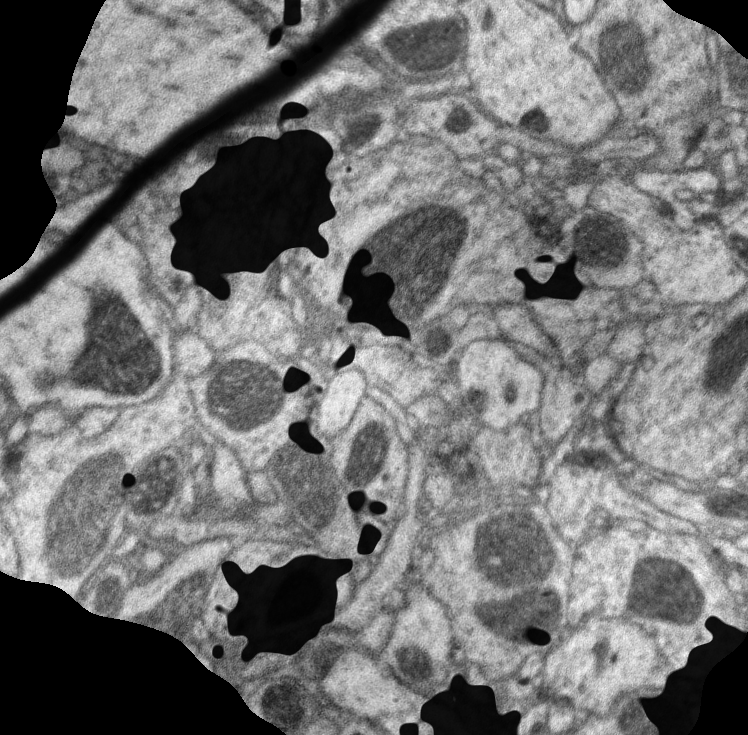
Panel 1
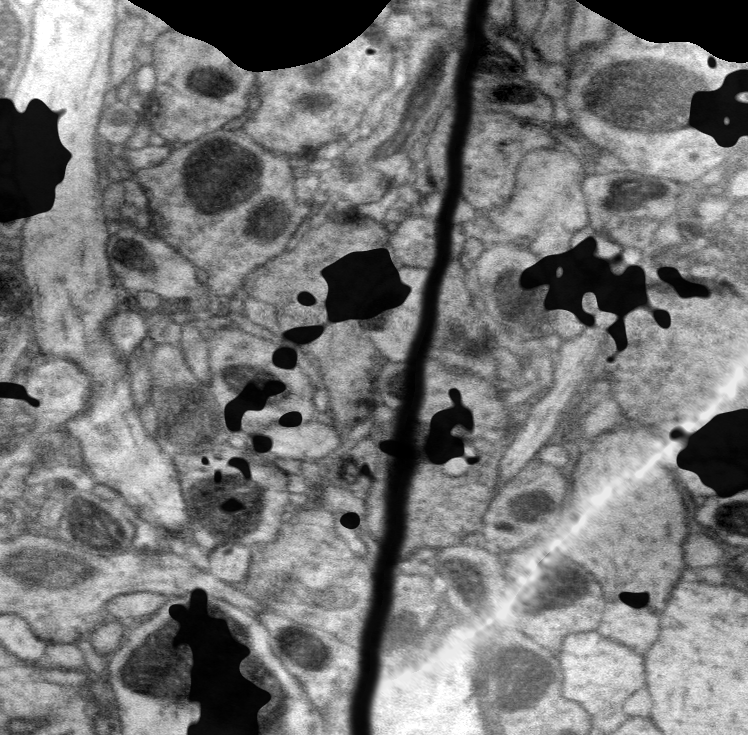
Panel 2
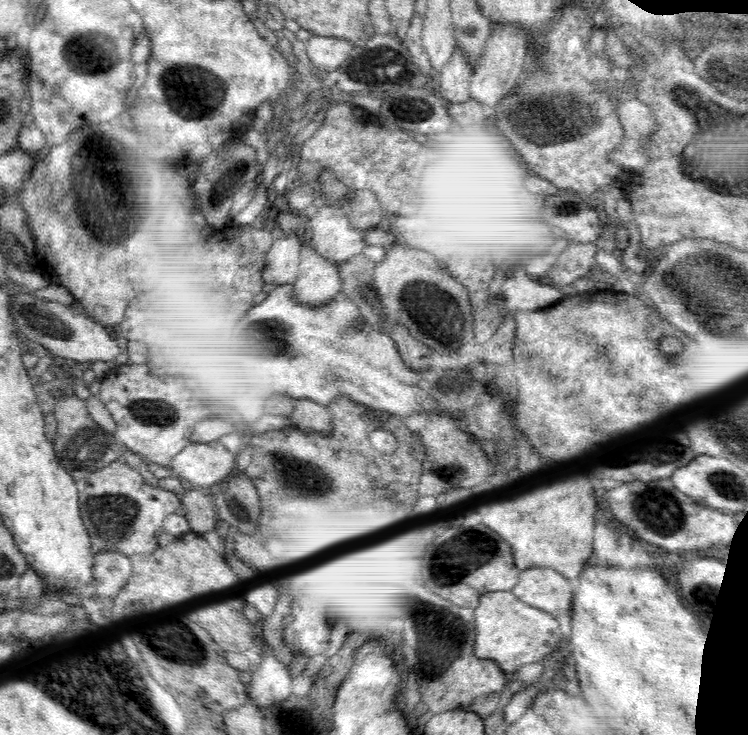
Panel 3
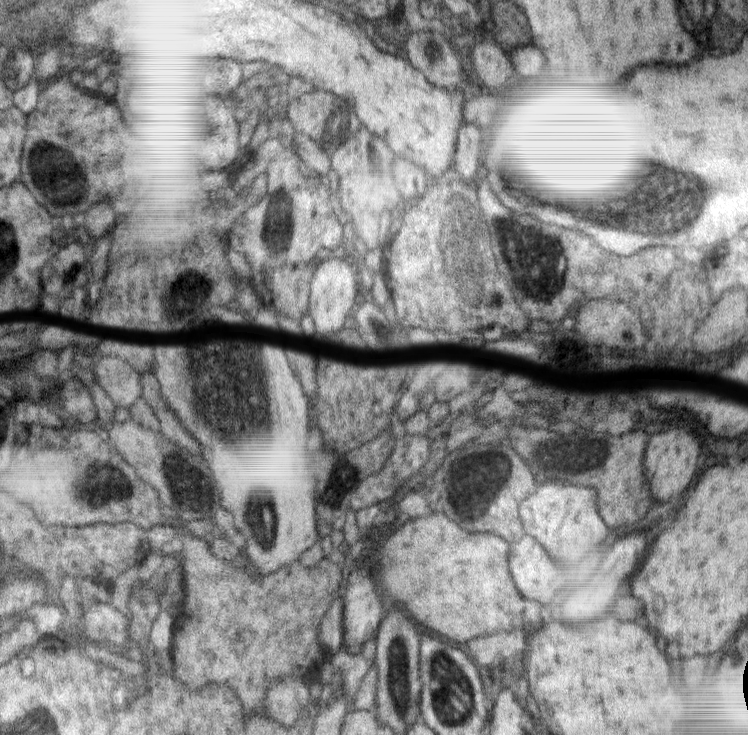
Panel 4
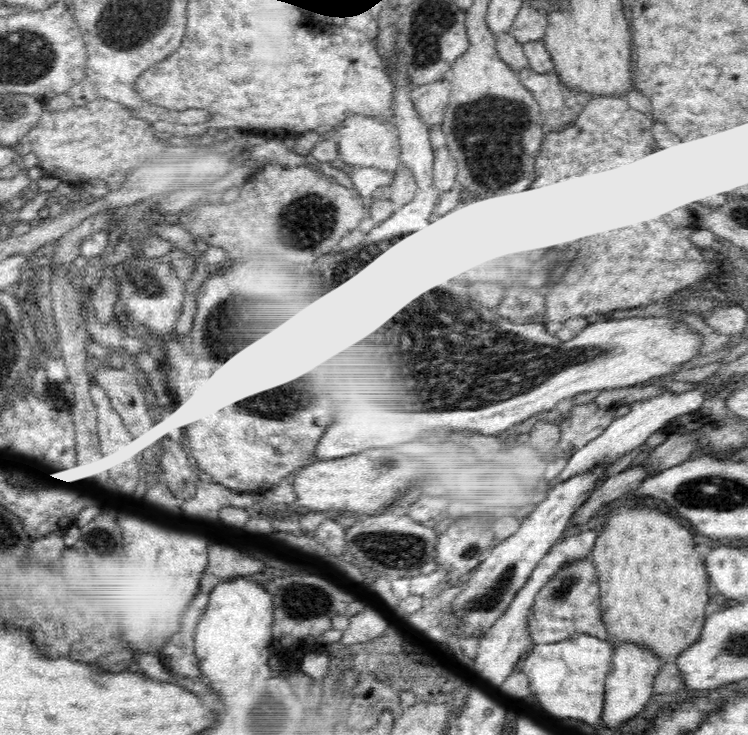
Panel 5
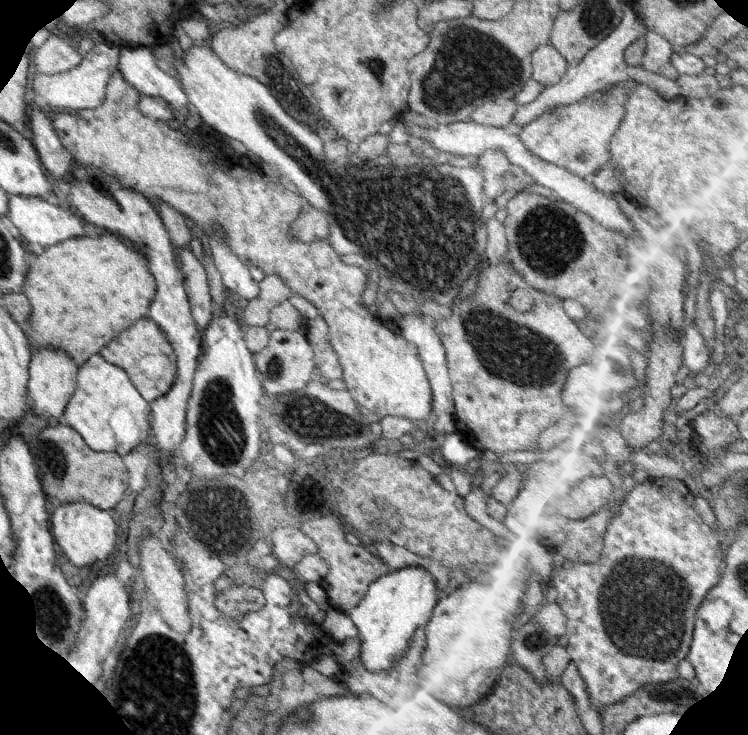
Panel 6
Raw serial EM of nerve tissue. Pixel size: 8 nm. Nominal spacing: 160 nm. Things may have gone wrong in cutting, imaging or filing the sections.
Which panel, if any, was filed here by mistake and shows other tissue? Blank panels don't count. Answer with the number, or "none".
none

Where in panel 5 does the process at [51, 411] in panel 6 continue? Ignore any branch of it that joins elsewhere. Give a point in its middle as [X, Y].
[628, 686]

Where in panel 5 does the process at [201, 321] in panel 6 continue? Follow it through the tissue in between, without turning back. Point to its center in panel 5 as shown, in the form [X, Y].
[612, 489]

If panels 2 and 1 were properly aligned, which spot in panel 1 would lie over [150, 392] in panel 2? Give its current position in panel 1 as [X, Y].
[303, 521]

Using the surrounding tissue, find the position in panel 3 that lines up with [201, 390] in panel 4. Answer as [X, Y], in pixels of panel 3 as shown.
[343, 323]

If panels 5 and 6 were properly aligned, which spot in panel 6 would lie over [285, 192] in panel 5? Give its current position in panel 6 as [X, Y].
[586, 246]

